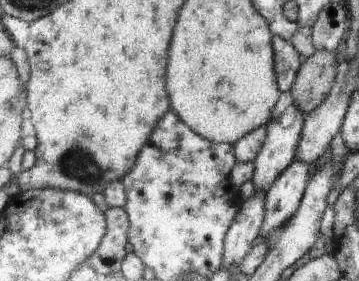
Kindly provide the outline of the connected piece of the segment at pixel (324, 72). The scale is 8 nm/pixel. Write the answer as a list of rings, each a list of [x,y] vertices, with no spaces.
[[[318,50],[298,66],[290,93],[293,105],[303,115],[317,108],[329,94],[336,65],[334,53]]]

